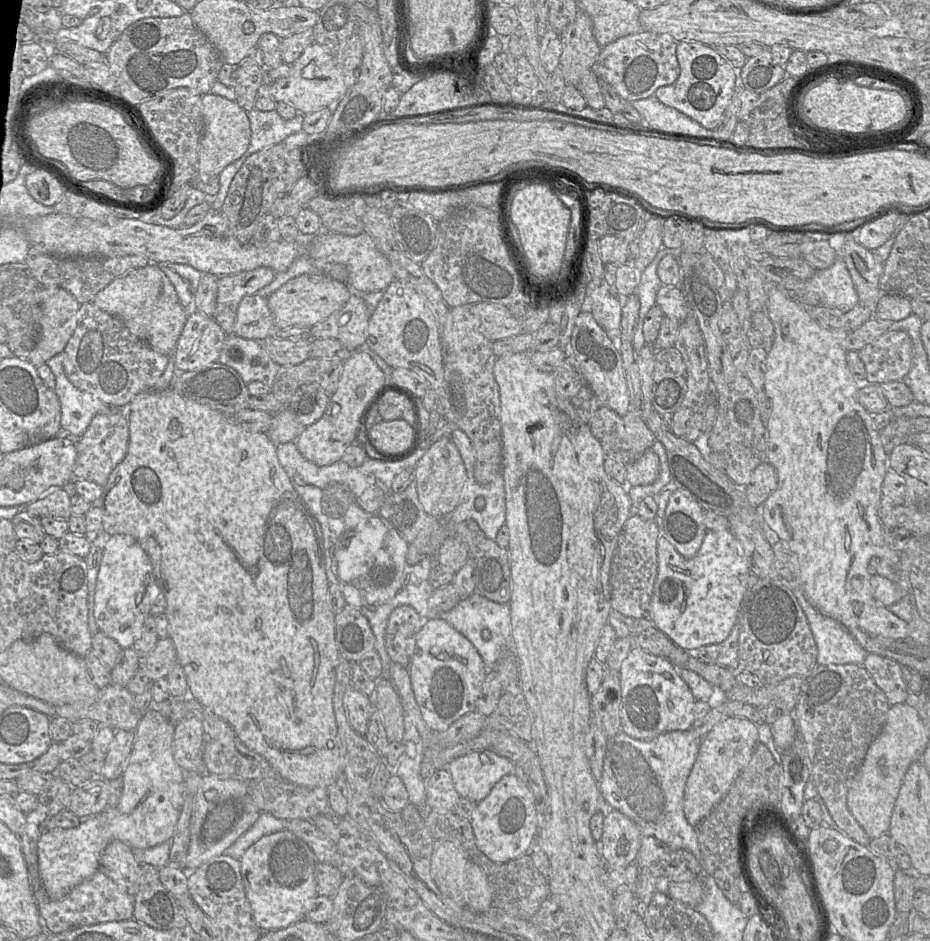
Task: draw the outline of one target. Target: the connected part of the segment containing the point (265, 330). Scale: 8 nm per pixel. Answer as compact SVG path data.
M258 294L244 297L238 305L234 335L254 340L264 340L275 330L267 298Z

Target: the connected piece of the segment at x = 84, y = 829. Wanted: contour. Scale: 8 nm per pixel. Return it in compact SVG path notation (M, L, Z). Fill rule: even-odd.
M157 706L147 709L134 731L133 748L116 806L82 819L75 828L46 829L41 834L37 842L39 877L51 899L62 899L98 872L100 855L112 841L121 841L132 849L147 849L171 841L185 793L185 772L173 755L174 727Z

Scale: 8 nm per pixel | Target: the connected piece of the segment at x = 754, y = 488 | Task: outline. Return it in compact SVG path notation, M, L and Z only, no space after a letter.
M765 462L755 468L748 485L741 488L750 505L757 509L776 490L777 485L776 469L769 462Z

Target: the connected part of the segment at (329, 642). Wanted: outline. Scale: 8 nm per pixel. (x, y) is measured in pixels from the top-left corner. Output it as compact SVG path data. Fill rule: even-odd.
M171 388L160 391L145 391L139 393L131 401L129 406L124 406L122 408L126 409L129 423L129 443L127 453L124 459L111 472L107 484L103 487L101 498L94 504L100 507L102 511L103 531L109 535L131 535L148 554L152 562L156 582L166 599L165 617L169 623L169 638L173 641L177 652L177 663L183 668L187 677L189 697L198 701L218 717L227 721L234 729L236 737L250 750L264 757L279 773L282 779L301 786L327 788L343 771L343 755L333 709L336 664L337 659L339 658L335 643L335 614L328 606L329 581L327 579L327 570L325 568L325 550L322 539L322 531L318 521L308 510L292 485L290 478L278 460L277 445L270 439L267 433L251 432L246 430L231 419L232 415L226 415L220 411L210 408L207 405L185 399Z

